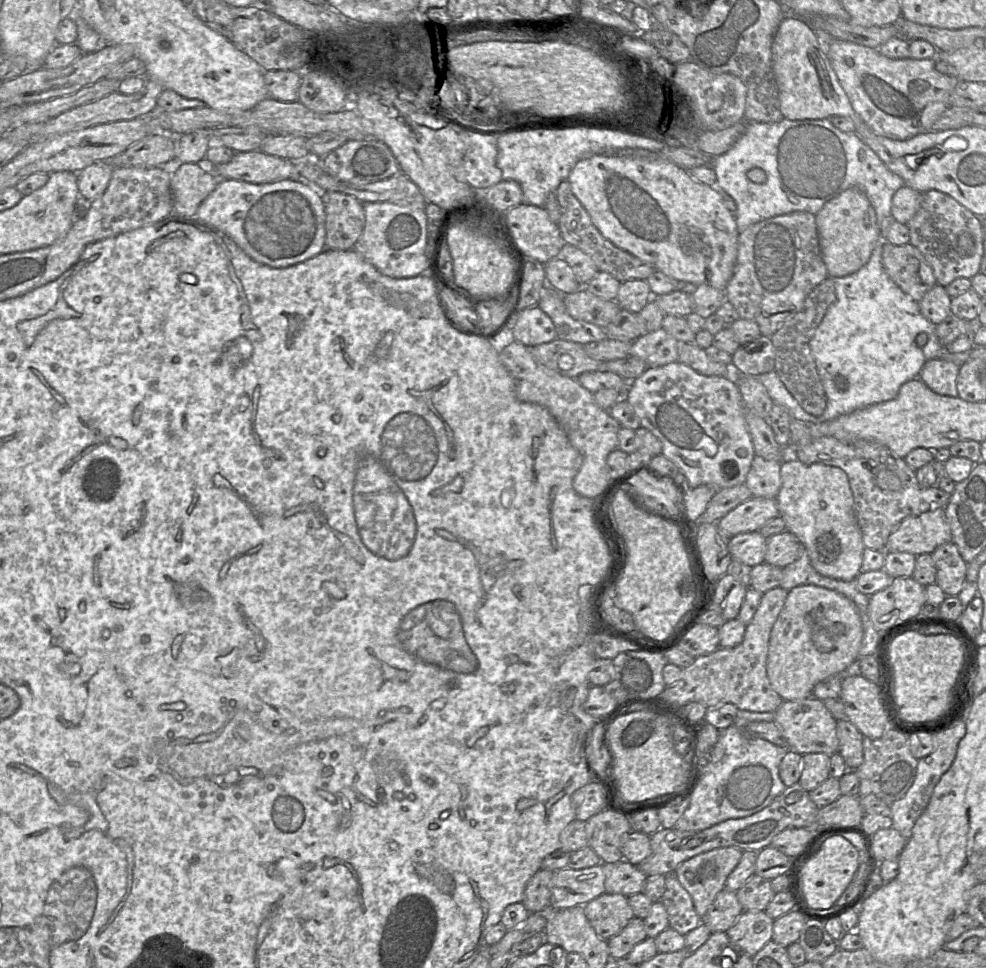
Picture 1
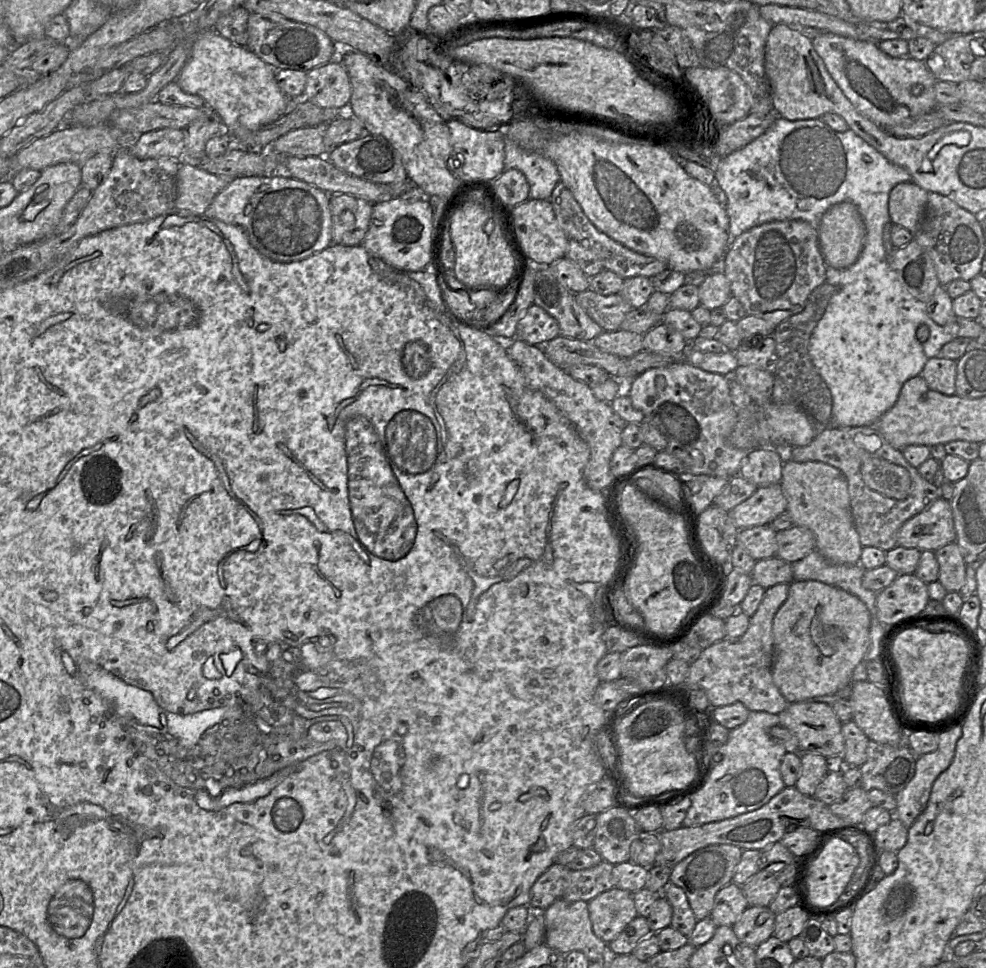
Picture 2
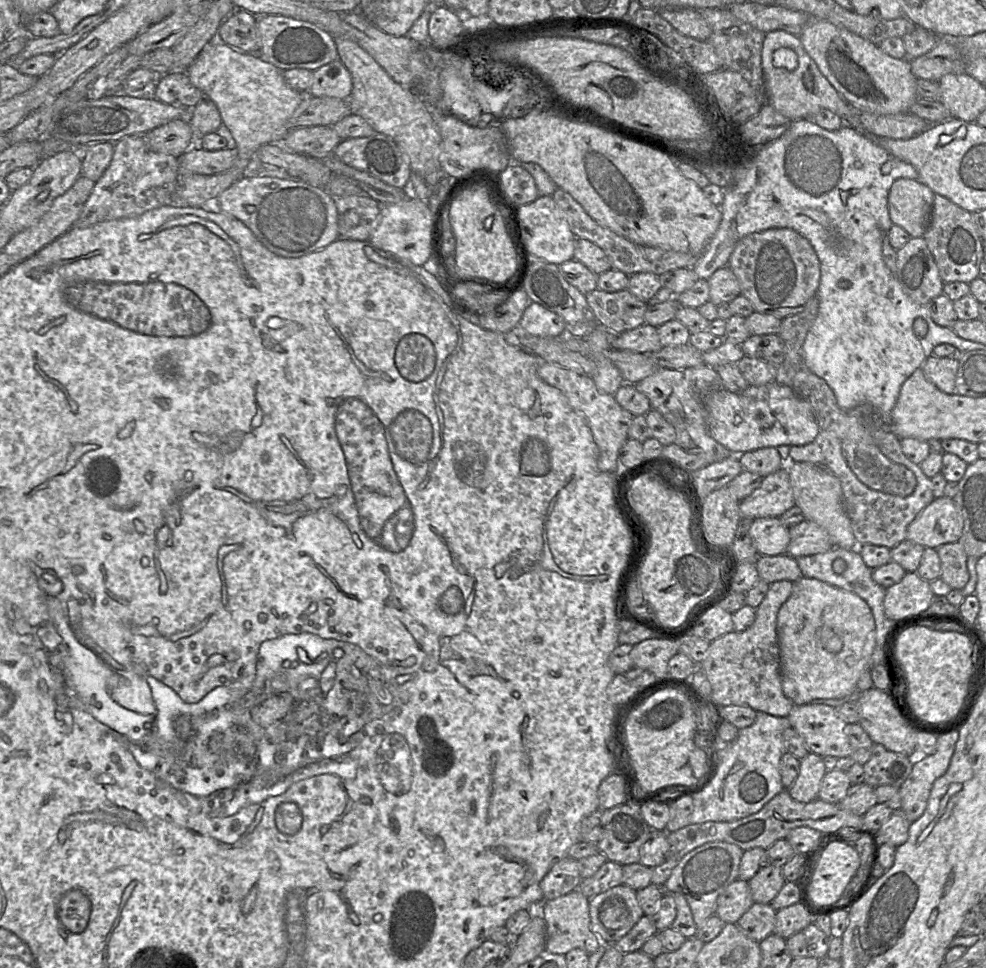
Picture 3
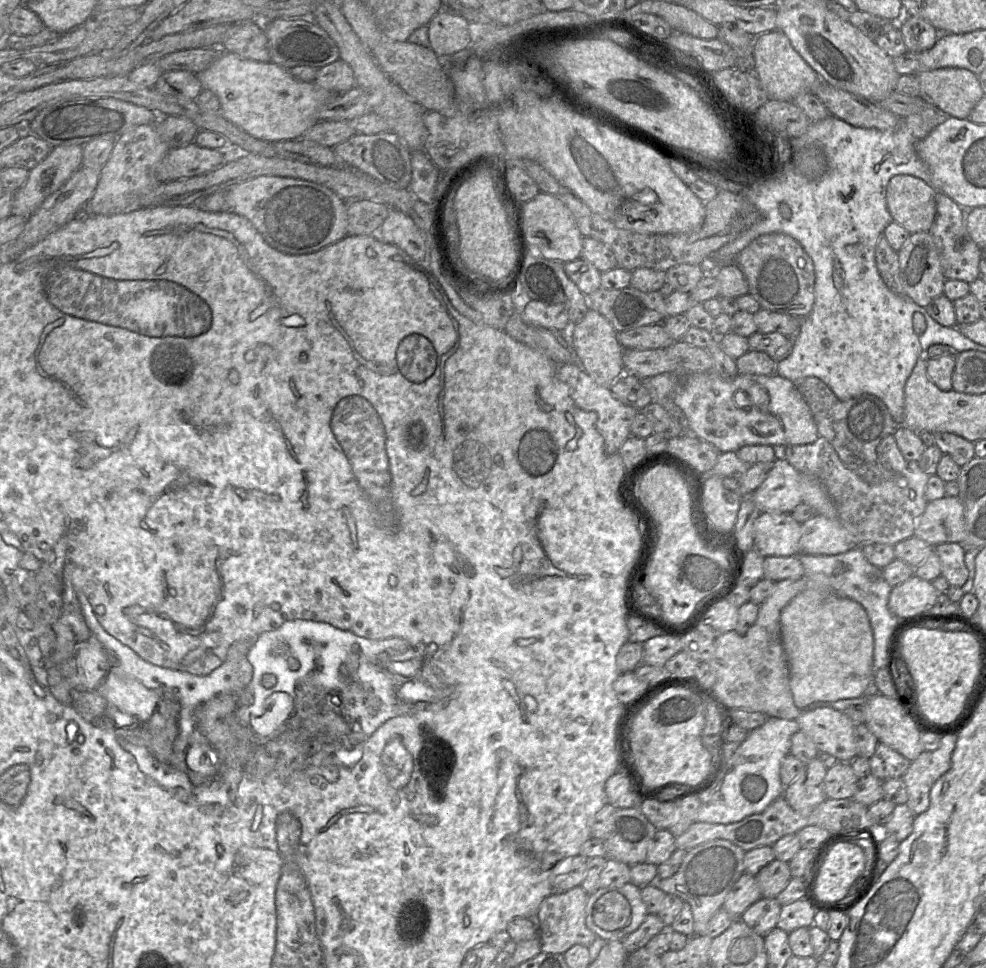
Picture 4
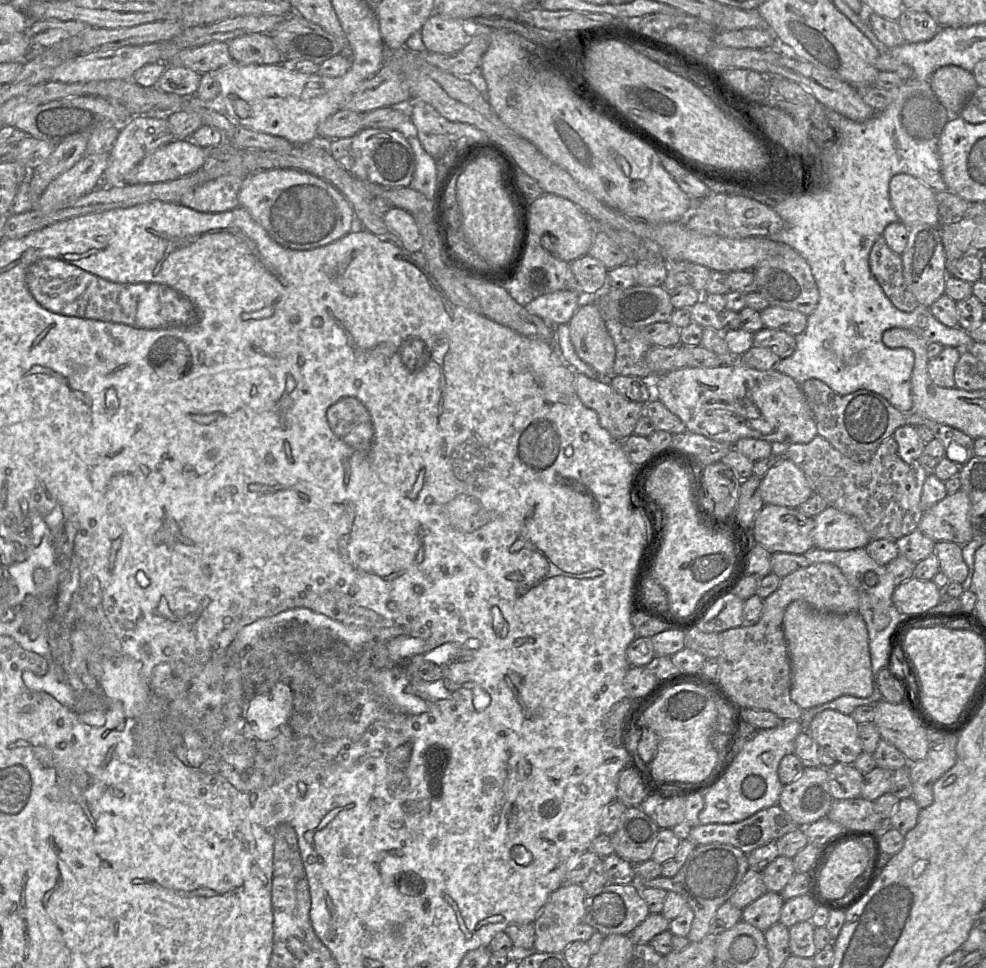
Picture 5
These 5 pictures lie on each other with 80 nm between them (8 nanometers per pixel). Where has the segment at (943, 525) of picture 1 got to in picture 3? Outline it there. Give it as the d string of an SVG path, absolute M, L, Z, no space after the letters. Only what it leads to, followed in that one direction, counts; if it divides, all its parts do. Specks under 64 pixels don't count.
M935 498L909 525L906 539L925 548L938 547L960 541L963 520L954 499Z

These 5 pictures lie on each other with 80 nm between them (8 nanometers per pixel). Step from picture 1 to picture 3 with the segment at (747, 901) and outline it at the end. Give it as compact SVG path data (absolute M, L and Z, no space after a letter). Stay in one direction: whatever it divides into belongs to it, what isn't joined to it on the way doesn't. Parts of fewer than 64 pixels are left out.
M763 864L748 881L754 903L761 904L770 904L785 883L782 868L771 864Z

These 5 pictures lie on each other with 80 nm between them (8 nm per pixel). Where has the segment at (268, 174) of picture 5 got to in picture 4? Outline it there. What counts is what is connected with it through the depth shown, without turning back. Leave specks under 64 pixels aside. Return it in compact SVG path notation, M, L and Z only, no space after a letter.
M258 176L228 188L226 203L229 211L250 220L270 246L286 254L310 254L347 235L346 201L314 182Z

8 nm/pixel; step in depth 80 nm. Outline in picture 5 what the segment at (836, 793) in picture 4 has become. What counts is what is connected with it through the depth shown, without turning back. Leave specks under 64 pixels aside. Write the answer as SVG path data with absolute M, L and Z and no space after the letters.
M835 763L828 768L830 793L834 800L858 798L864 775L853 764Z

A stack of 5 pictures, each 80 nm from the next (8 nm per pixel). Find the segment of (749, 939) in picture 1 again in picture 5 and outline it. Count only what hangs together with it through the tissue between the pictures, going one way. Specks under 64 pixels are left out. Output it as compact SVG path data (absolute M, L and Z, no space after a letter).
M767 891L742 910L742 921L765 932L780 921L784 903L780 893Z

